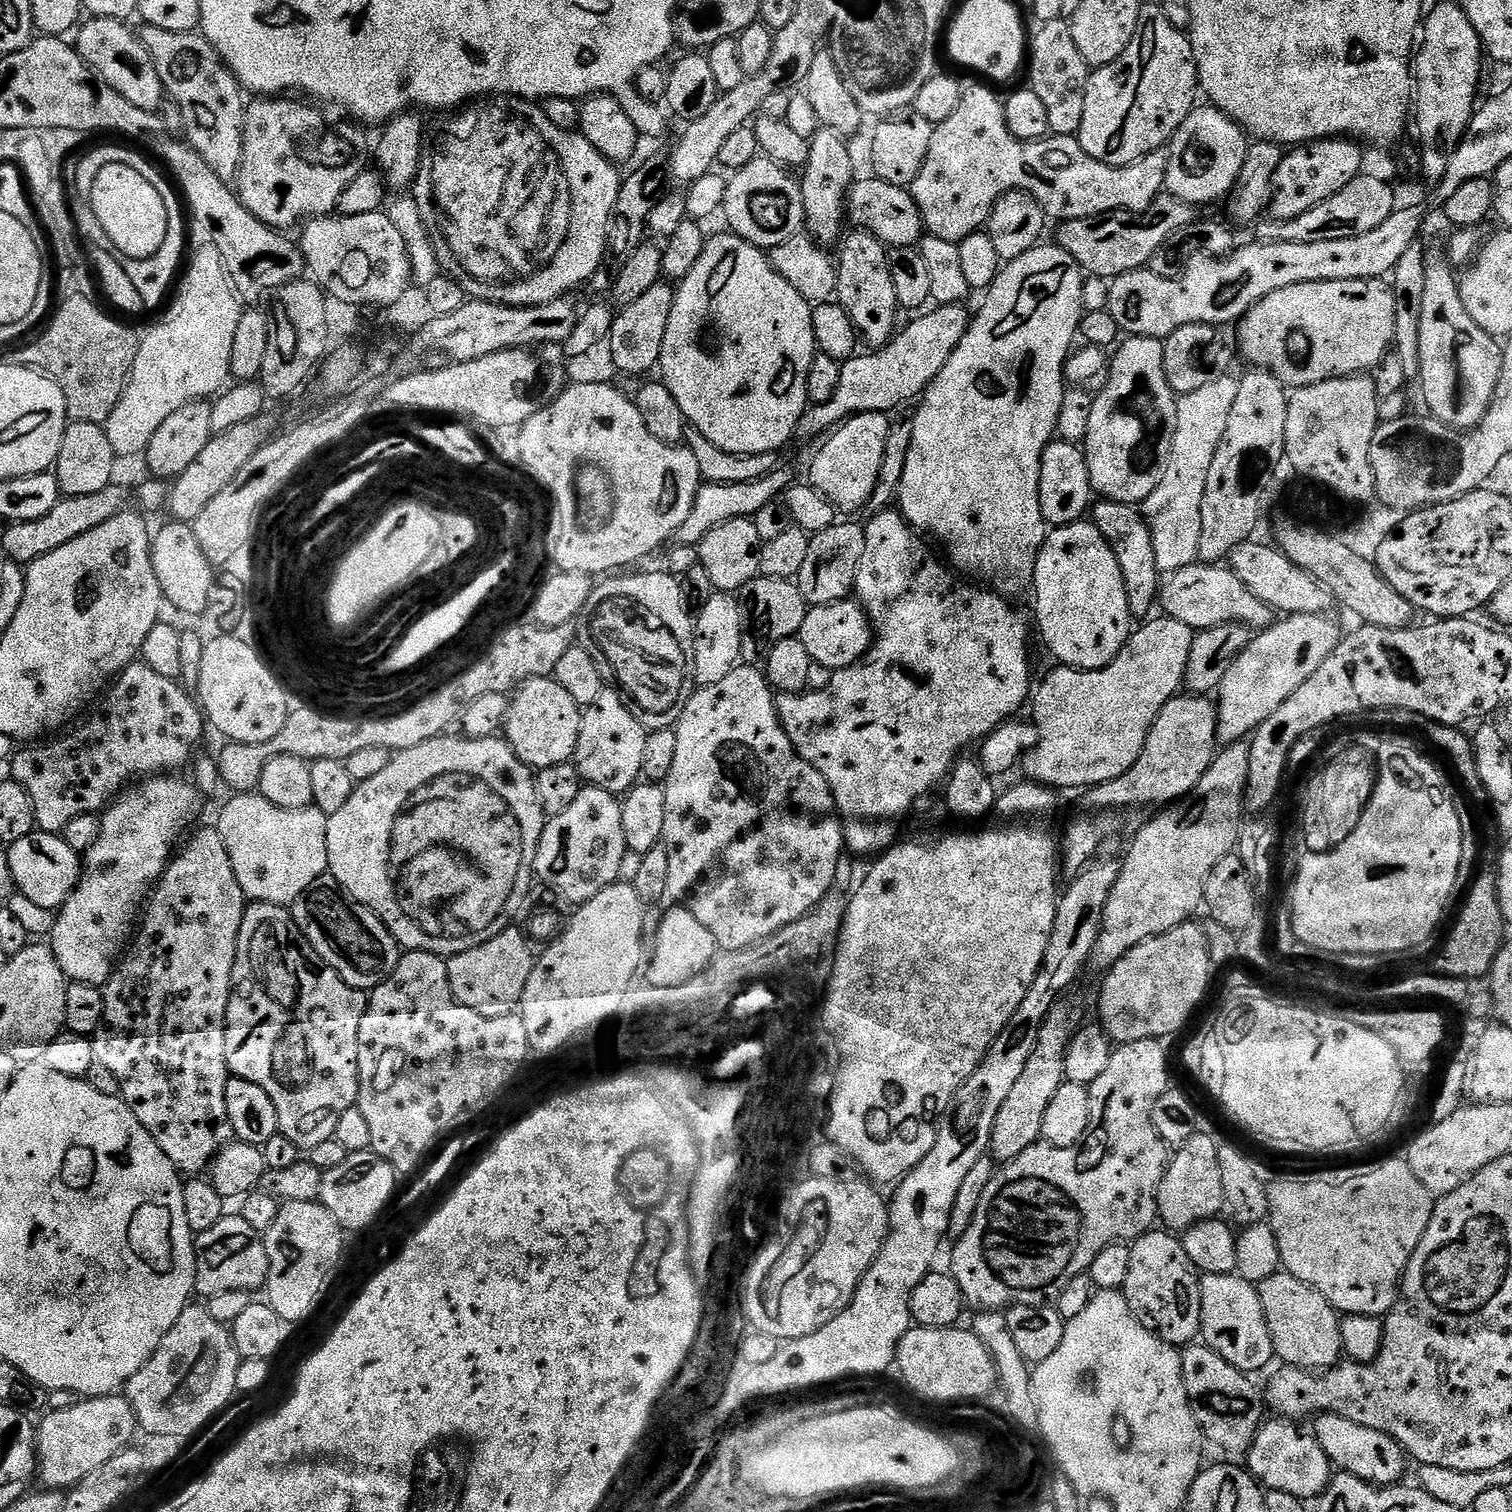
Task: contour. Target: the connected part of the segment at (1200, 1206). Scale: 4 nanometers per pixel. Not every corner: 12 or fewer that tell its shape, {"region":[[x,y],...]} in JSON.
{"region":[[1218,1140],[1179,1145],[1156,1195],[1158,1220],[1183,1234],[1225,1211]]}

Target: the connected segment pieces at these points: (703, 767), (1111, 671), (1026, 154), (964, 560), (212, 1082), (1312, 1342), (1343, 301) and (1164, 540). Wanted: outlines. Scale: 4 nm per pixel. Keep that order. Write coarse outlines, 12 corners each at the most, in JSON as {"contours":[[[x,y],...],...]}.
{"contours":[[[763,671],[697,688],[668,896],[726,951],[833,891],[830,786]],[[1149,619],[1105,668],[1030,700],[1031,783],[1091,790],[1138,762],[1196,632]],[[984,84],[935,125],[916,179],[959,245],[1005,192],[1045,217],[1145,212],[1167,151],[1125,168],[1076,136],[1019,140]],[[1007,261],[910,420],[899,511],[1031,589],[1086,273]],[[215,827],[173,855],[91,1042],[181,1173],[335,1137],[368,996],[253,903]],[[1283,1270],[1258,1287],[1277,1361],[1341,1363],[1341,1317]],[[1387,279],[1302,282],[1239,321],[1289,389],[1371,373],[1394,348]],[[1239,385],[1176,401],[1164,477],[1142,505],[1161,574],[1200,560],[1202,494]]]}

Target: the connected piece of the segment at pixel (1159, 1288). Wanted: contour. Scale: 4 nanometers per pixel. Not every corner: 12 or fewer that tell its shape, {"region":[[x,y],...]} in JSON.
{"region":[[1131,1241],[1122,1291],[1167,1344],[1200,1336],[1200,1281],[1183,1243]]}

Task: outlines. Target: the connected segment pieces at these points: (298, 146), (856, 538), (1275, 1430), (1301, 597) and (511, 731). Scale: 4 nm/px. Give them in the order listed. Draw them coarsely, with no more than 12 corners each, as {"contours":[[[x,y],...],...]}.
{"contours":[[[300,98],[244,114],[234,188],[277,230],[335,213],[361,129]],[[861,523],[808,542],[798,587],[811,607],[847,599],[866,550]],[[1265,1419],[1246,1467],[1267,1491],[1312,1502],[1334,1465],[1299,1423]],[[1245,542],[1230,567],[1280,614],[1324,614],[1328,591],[1279,548]],[[555,678],[515,689],[506,741],[529,768],[576,755],[581,706]]]}

